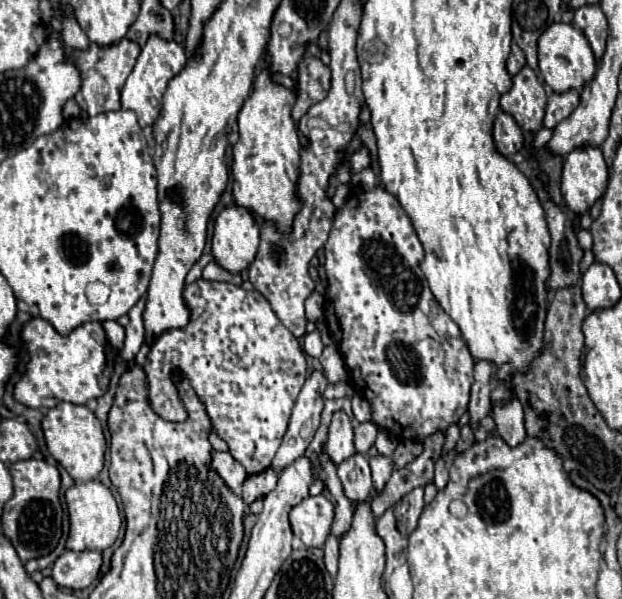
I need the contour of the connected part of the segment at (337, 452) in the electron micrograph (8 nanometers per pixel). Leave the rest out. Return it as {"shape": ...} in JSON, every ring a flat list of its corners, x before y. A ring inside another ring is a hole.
{"shape":[[338,410,332,414,332,422,328,428,328,442,326,442,326,452,330,458,340,464,342,460,350,458,354,450,354,428,344,410]]}

